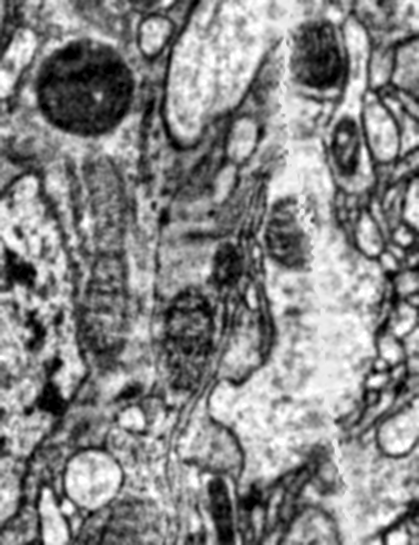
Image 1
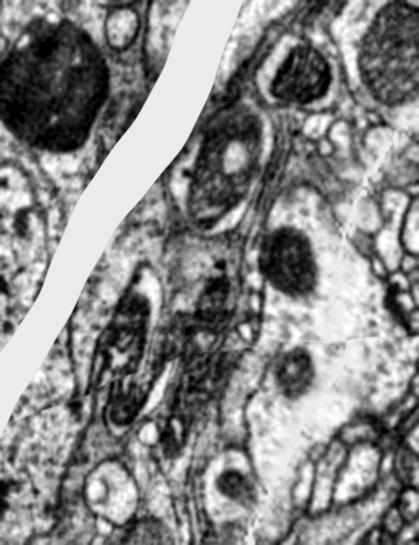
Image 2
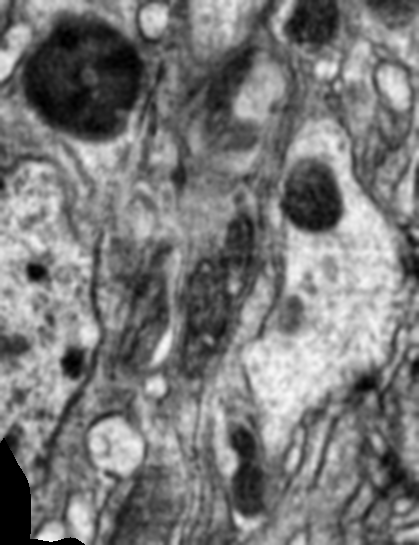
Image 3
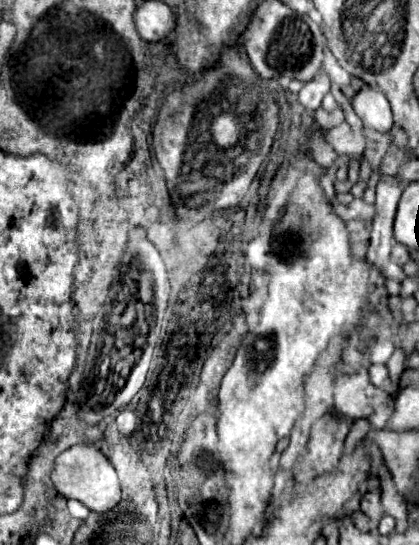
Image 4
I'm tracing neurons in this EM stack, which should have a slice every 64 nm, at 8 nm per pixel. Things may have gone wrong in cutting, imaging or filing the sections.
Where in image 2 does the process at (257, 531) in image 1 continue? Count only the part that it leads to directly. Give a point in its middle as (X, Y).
(302, 492)

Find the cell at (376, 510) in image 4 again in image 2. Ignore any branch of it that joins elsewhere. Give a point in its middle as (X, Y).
(412, 501)

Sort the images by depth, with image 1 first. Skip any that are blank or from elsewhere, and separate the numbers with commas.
1, 3, 2, 4

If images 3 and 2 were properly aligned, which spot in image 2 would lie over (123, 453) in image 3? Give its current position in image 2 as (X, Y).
(119, 496)

